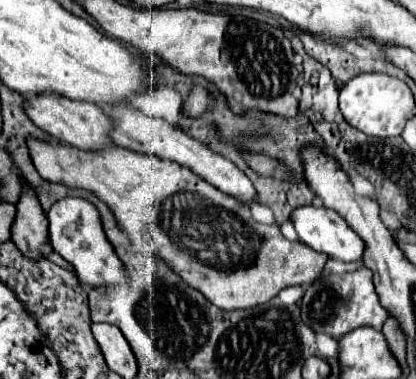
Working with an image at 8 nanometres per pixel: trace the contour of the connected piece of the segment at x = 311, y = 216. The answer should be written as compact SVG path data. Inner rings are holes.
M301 206L291 214L291 222L299 234L299 240L305 242L315 252L323 252L329 258L337 258L341 262L361 262L365 252L365 242L335 214L335 210L329 210L325 206Z

